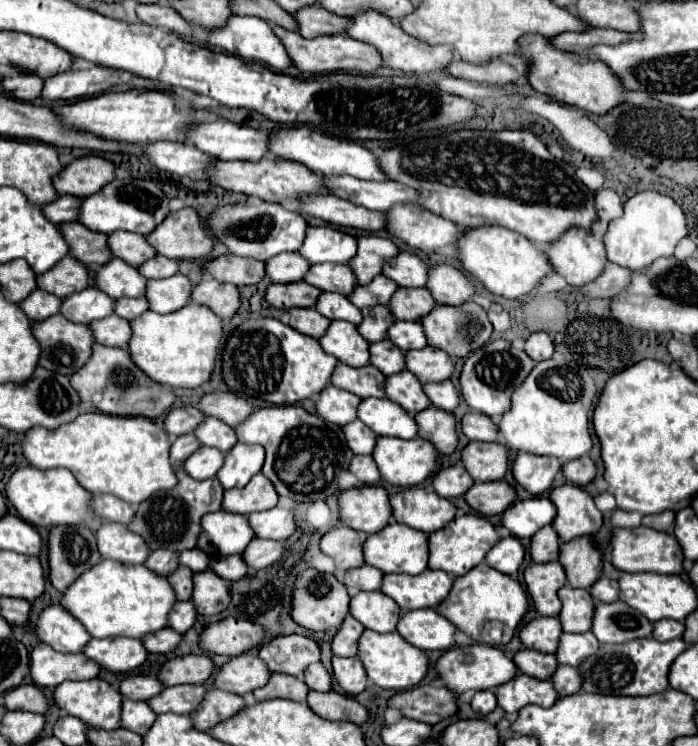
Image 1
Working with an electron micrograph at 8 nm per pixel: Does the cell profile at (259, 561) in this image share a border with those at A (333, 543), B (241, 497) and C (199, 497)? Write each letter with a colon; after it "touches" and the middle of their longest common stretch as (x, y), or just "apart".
A: apart
B: apart
C: apart

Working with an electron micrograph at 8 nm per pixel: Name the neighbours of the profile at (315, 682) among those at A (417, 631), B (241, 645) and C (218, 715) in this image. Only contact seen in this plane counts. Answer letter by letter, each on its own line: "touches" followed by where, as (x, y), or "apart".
A: apart
B: apart
C: apart

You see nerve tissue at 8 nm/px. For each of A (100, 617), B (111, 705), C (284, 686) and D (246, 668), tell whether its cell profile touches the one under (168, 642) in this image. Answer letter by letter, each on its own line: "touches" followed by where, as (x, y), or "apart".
A: touches (154, 631)
B: apart
C: apart
D: apart

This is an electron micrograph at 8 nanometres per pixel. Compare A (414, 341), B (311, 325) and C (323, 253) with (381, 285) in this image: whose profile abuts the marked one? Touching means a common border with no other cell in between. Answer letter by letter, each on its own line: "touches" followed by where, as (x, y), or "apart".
A: apart
B: apart
C: apart

